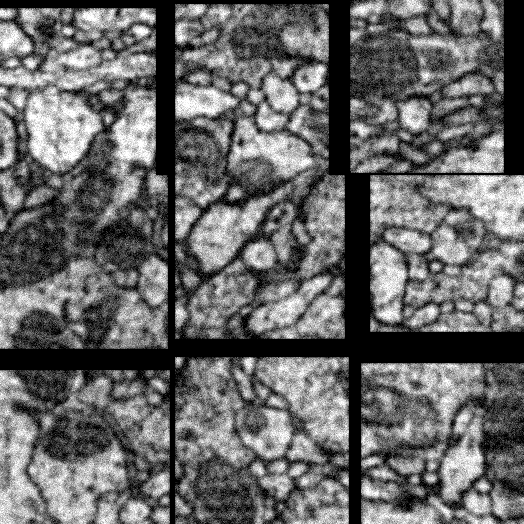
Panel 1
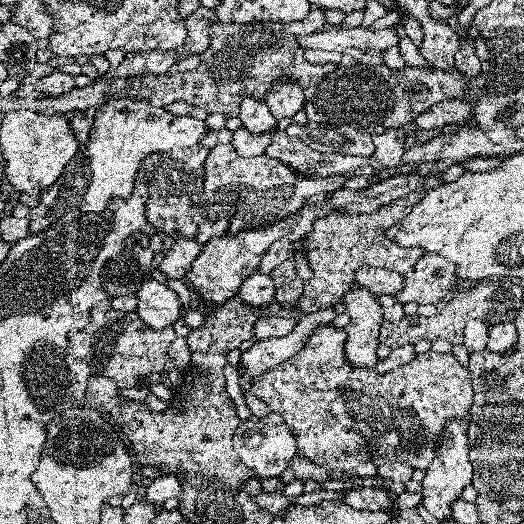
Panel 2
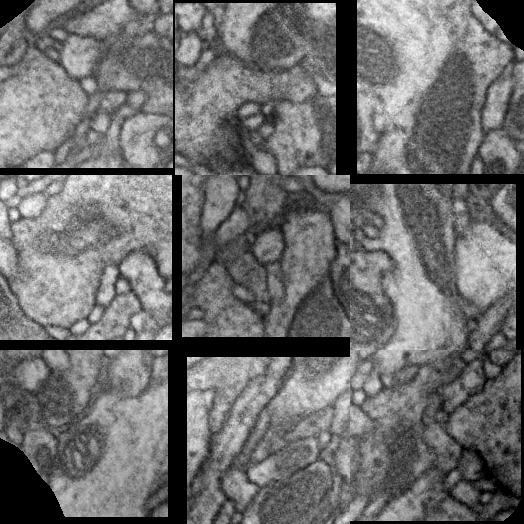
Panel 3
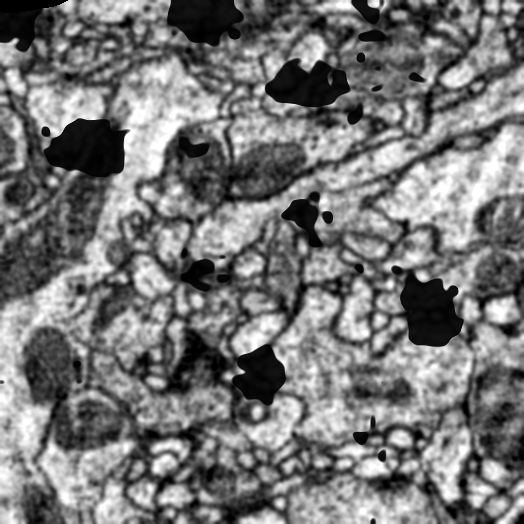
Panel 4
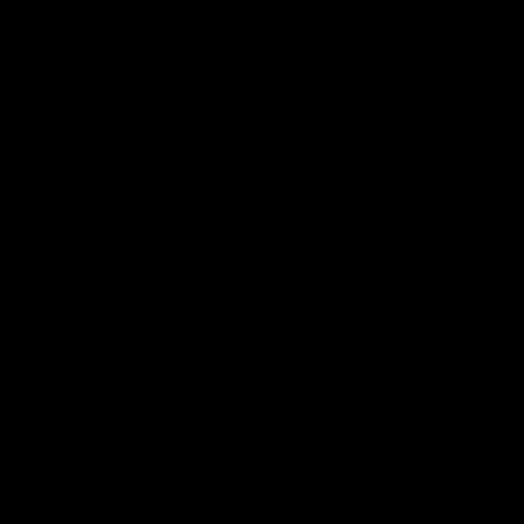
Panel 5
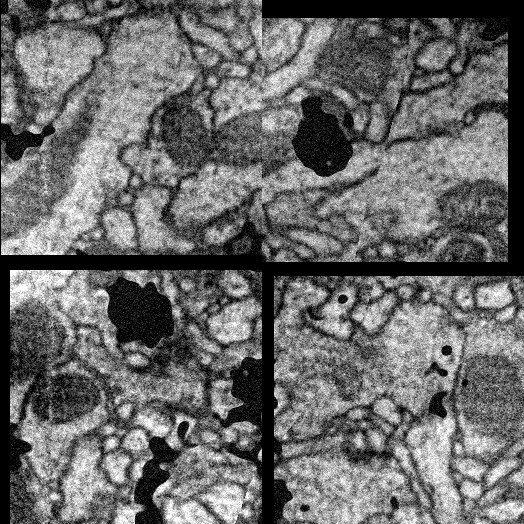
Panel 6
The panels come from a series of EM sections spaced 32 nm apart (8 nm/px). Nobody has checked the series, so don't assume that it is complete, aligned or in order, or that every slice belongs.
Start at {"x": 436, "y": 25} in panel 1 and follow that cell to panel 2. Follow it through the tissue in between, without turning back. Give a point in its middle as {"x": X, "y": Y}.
{"x": 411, "y": 54}

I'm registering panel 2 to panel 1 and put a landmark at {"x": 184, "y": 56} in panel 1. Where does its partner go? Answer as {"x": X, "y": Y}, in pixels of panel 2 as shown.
{"x": 160, "y": 84}

